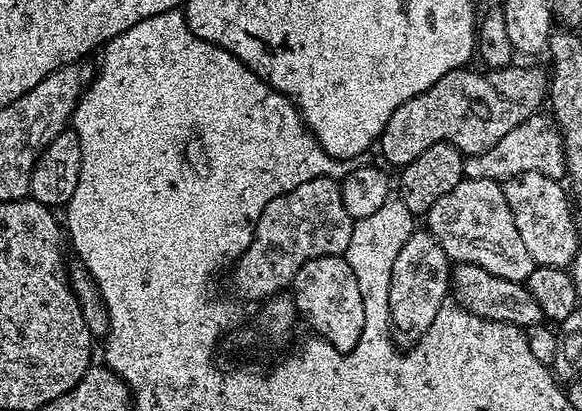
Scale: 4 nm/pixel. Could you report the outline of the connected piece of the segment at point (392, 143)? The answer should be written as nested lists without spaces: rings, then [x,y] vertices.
[[[470,67],[458,68],[449,74],[445,74],[441,78],[437,78],[437,82],[433,82],[433,86],[429,86],[429,90],[425,90],[421,94],[417,94],[413,98],[409,98],[405,102],[401,102],[401,106],[397,106],[397,110],[393,110],[393,114],[389,114],[389,122],[385,122],[385,130],[380,134],[377,141],[377,149],[391,164],[396,164],[396,169],[402,170],[406,164],[413,162],[413,158],[417,158],[417,154],[421,154],[425,150],[429,150],[429,146],[434,144],[451,144],[464,157],[473,154],[485,154],[485,150],[489,150],[489,146],[497,146],[497,142],[501,142],[501,138],[505,138],[505,134],[509,134],[509,130],[513,130],[513,126],[521,126],[521,122],[525,122],[530,116],[536,115],[540,111],[539,107],[544,107],[545,101],[548,99],[547,86],[549,83],[549,72],[546,67],[543,68],[495,68],[492,72],[471,72]]]

